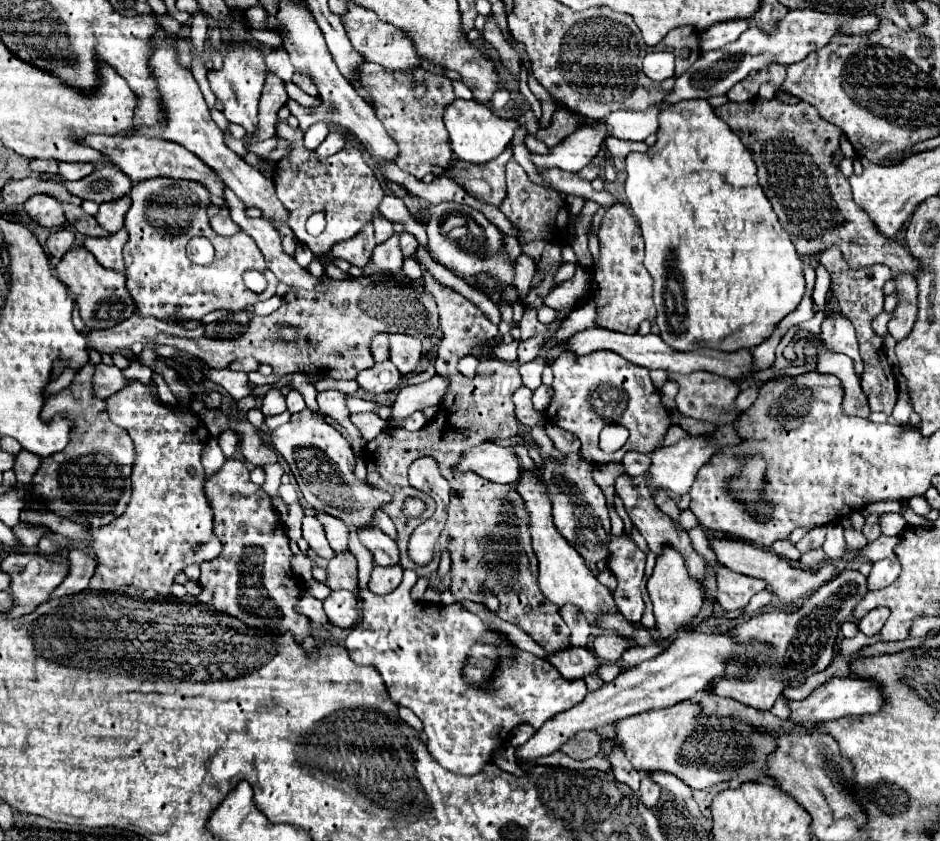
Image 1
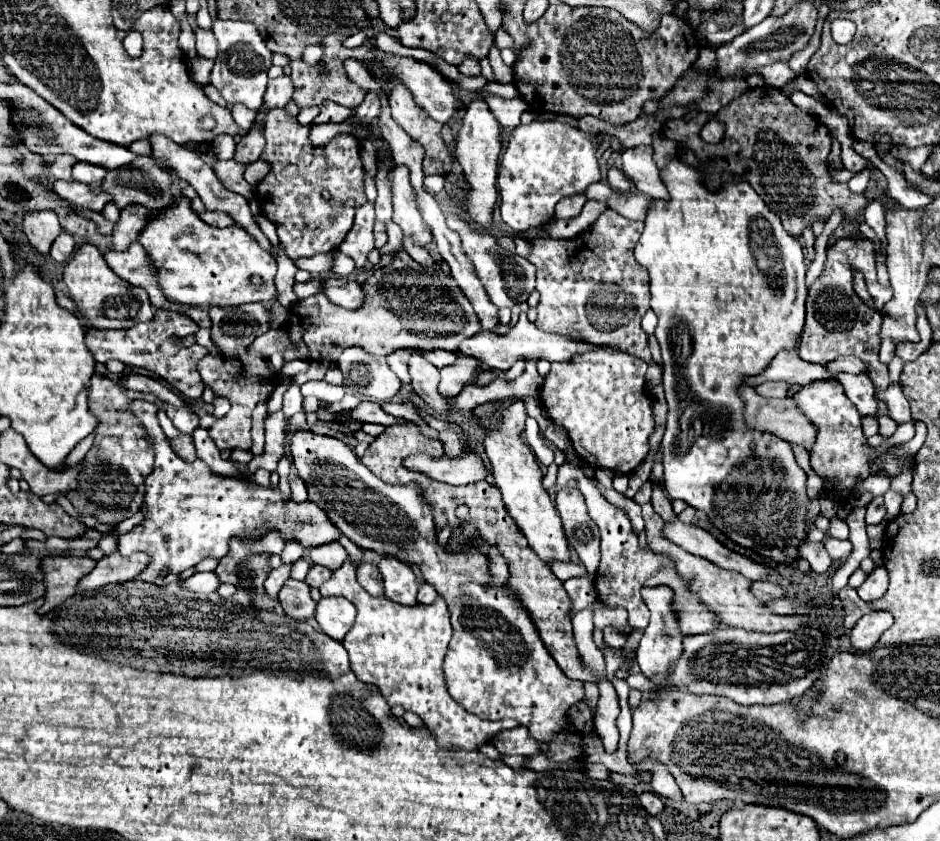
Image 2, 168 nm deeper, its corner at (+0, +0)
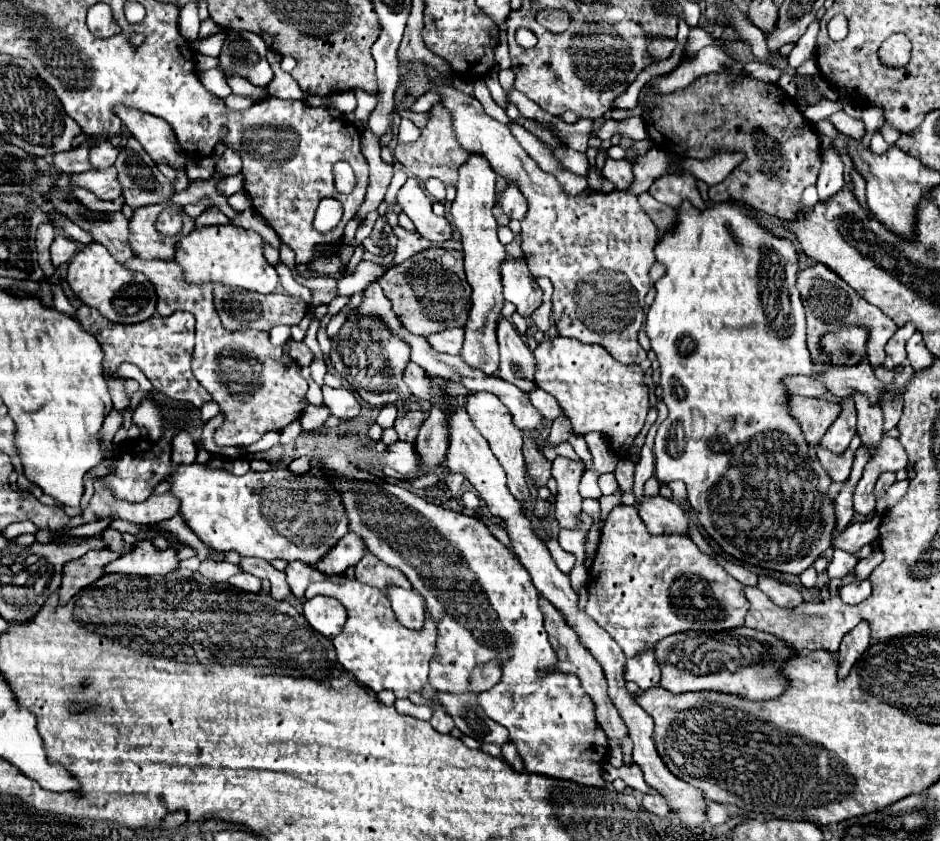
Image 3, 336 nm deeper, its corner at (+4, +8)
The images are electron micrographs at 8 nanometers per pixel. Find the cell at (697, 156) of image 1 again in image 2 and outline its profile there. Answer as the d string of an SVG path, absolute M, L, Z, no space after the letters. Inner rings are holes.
M670 158L668 164L660 170L662 182L668 186L670 200L650 200L646 218L644 218L644 232L636 244L636 260L648 270L650 274L650 294L652 294L652 310L658 316L658 328L656 328L656 338L662 348L662 362L664 362L664 394L668 400L668 424L666 432L662 438L662 448L664 448L664 488L670 498L680 498L688 502L690 506L706 512L710 516L710 522L720 528L728 538L734 542L758 550L758 554L772 558L776 562L792 564L798 558L798 546L806 538L808 526L804 524L804 514L808 506L808 496L806 496L806 472L796 464L794 452L790 450L788 442L766 434L766 432L756 432L746 428L744 418L742 418L742 406L744 402L736 394L738 386L742 384L744 376L760 374L768 362L780 352L780 350L790 350L796 346L800 332L804 328L804 304L806 304L806 264L804 264L804 250L798 238L790 236L784 228L780 218L758 198L754 188L740 176L722 172L722 186L718 190L706 188L706 176L708 170L704 164L690 166L680 158Z

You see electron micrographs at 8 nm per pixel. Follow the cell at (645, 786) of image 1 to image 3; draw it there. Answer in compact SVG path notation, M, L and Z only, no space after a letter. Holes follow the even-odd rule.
M646 794L642 800L642 808L656 814L658 818L664 818L670 812L670 808L666 808L666 800L658 794Z

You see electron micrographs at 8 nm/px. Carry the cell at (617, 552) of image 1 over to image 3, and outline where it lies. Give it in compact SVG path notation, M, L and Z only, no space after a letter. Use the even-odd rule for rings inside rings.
M616 506L604 524L596 558L588 572L588 604L586 614L592 616L610 636L620 644L626 658L634 658L652 648L658 640L686 630L722 632L744 626L748 602L744 586L730 576L712 556L704 554L690 536L660 534L654 536L646 530L644 522L632 506Z

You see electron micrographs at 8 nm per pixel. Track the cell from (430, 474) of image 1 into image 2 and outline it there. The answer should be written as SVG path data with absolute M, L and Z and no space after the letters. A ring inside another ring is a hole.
M294 430L288 436L290 452L294 458L294 466L298 476L304 480L308 490L308 500L322 508L330 522L348 536L360 548L370 548L376 554L392 554L404 562L416 562L422 570L424 582L432 584L440 596L446 598L454 636L448 646L448 654L444 660L444 676L450 696L466 706L472 714L484 720L502 720L514 718L522 726L530 730L538 742L550 742L550 752L546 754L552 762L576 762L580 758L580 734L570 732L566 726L566 710L584 698L584 686L578 680L570 680L554 662L554 658L544 648L528 612L514 598L508 588L490 588L488 586L488 556L480 550L458 550L450 552L438 546L434 516L430 506L422 502L422 490L418 484L410 482L410 486L392 486L384 484L376 478L354 454L354 450L338 438L332 436L316 436L308 430Z

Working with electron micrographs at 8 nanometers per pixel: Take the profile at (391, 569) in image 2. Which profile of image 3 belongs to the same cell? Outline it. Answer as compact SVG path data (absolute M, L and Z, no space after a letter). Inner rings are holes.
M390 586L388 598L392 602L392 610L398 616L398 622L408 630L422 630L426 606L424 598L412 590L404 590L400 586Z

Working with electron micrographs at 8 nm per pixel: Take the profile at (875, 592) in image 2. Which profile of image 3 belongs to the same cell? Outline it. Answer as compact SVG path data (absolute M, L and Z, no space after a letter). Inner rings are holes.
M856 580L856 582L844 584L838 594L844 604L860 604L862 600L866 600L870 596L870 592L872 592L870 580Z

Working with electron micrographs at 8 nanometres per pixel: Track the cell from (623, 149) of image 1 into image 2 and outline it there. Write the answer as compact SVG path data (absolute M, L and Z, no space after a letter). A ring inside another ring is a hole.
M626 148L622 152L622 172L636 186L638 192L650 198L668 200L668 190L660 180L656 162L652 160L652 148Z

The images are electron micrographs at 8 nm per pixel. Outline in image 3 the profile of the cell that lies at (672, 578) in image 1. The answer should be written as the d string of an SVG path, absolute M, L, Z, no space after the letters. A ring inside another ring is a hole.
M646 650L644 654L638 654L636 658L626 662L626 682L634 682L640 690L648 690L652 686L658 686L660 682L660 668L654 660L654 650Z

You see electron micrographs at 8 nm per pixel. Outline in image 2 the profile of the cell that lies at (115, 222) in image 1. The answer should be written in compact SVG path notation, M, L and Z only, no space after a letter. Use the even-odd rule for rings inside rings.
M144 206L122 208L120 218L114 224L114 234L112 234L114 250L126 250L132 242L136 242L148 216L150 216L150 210L146 210Z

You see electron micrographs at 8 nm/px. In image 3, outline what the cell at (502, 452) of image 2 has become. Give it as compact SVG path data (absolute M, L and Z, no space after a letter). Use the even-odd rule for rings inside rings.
M476 392L468 396L468 404L466 404L466 412L470 416L470 420L474 422L474 426L480 430L480 434L488 440L492 454L498 458L498 462L502 464L504 472L506 472L506 482L510 492L514 494L514 498L518 498L518 502L528 502L530 492L528 492L528 484L526 484L526 468L524 468L524 456L522 456L522 430L518 430L512 424L512 414L508 412L508 408L490 392Z

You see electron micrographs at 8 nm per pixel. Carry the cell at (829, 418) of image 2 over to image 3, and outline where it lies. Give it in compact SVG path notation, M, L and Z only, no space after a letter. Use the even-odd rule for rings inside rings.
M842 400L842 412L838 416L838 420L830 426L830 430L826 432L826 436L822 438L822 448L828 448L836 454L842 454L850 440L856 434L856 408L854 408L854 400Z

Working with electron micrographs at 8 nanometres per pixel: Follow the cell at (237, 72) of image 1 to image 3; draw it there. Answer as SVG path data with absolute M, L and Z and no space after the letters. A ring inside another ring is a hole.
M226 30L228 38L220 54L220 66L244 76L254 86L268 86L272 80L272 68L266 60L268 46L258 34Z

